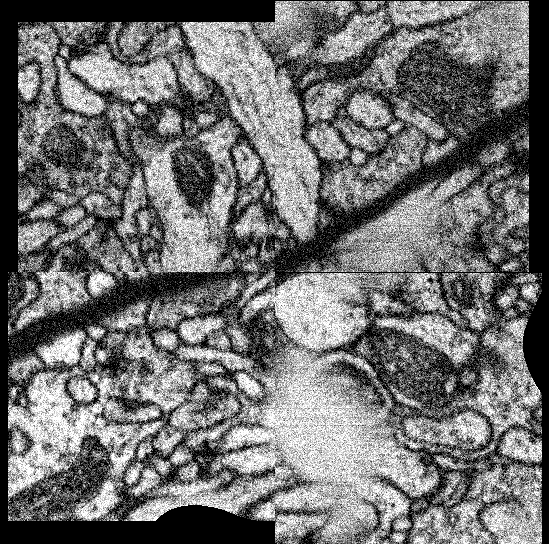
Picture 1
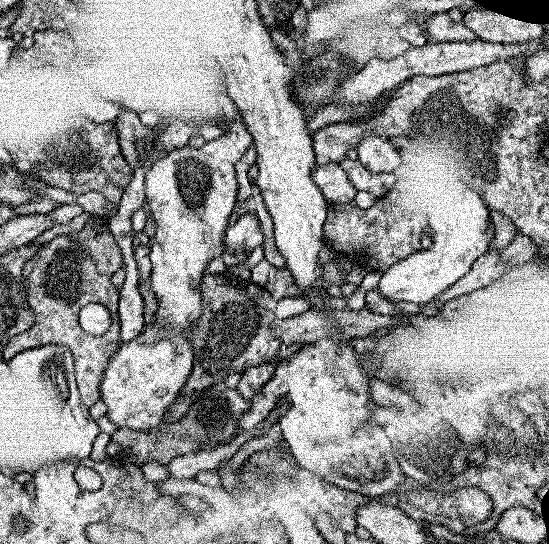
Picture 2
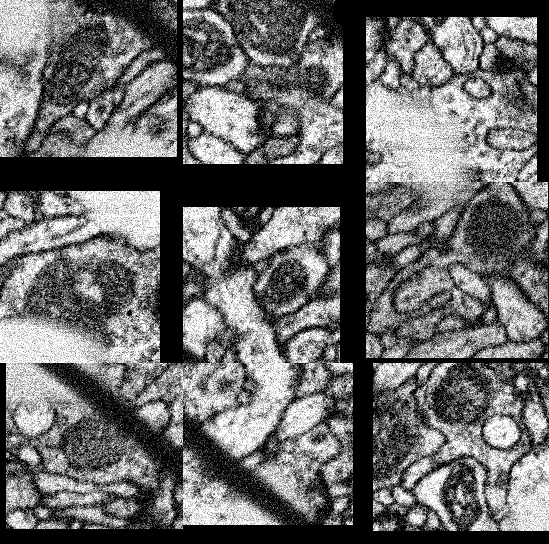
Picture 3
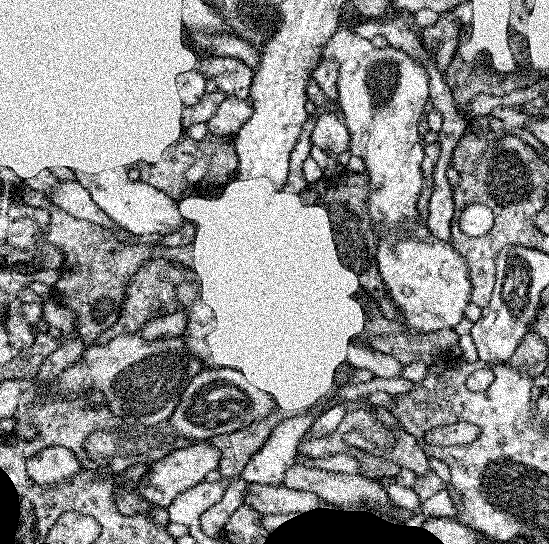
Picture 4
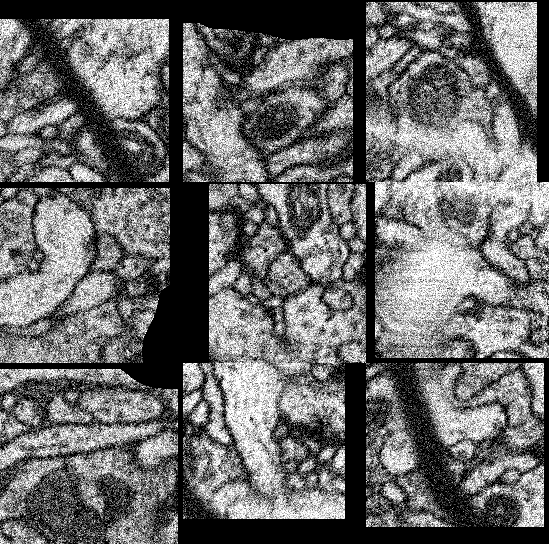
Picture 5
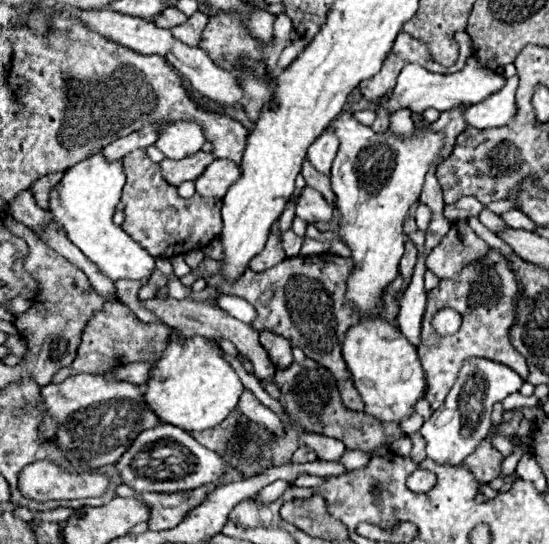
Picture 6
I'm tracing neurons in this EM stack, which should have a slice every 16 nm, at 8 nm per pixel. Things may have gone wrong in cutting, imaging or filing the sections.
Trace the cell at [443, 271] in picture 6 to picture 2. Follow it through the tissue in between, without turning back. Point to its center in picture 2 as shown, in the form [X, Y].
[95, 239]

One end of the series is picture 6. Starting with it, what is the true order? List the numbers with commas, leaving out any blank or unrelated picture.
6, 1, 2, 4, 5, 3

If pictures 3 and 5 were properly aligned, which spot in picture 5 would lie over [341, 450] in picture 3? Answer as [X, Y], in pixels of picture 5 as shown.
[126, 330]

